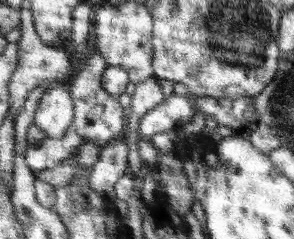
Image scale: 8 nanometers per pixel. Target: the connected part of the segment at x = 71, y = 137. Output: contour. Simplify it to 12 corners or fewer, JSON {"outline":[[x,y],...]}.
{"outline":[[90,46],[70,82],[72,124],[60,139],[25,149],[38,172],[91,139],[100,149],[124,134],[118,96],[101,82],[107,61]]}

